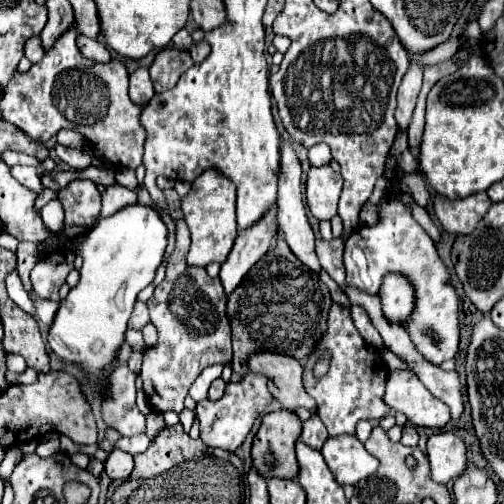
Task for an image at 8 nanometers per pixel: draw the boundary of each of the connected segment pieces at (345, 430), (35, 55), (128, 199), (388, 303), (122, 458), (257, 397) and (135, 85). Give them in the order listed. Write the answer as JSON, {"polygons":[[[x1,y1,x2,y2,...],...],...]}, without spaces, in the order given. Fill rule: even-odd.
{"polygons":[[[335,302,335,304,331,306,331,310,329,310,329,320,327,320,327,332,325,332,325,336,321,336,321,340,317,342,317,350,315,350,315,352,311,352,311,354,309,354,309,356,307,356,307,358,305,358,303,362,301,362,301,366,303,366,303,384,305,384,305,390,307,390,307,394,309,394,309,396,313,396,313,400,317,402,317,414,319,414,319,418,323,420,323,424,327,426,327,430,329,430,329,436,339,436,339,434,355,434,355,424,357,424,357,420,381,420,381,418,383,418,383,416,385,416,385,414,389,412,389,408,387,408,387,406,385,406,385,402,383,402,383,392,385,392,385,378,387,378,387,366,385,366,385,362,381,360,381,356,379,356,379,352,375,352,377,348,375,348,375,346,371,346,371,344,367,344,367,342,365,342,365,340,361,338,361,334,359,334,359,330,357,330,357,328,353,326,353,320,351,320,351,314,349,314,349,308,345,308,345,306,341,306,341,304,337,304,337,302],[323,348,329,348,329,350,331,350,331,368,329,368,329,372,327,372,327,374,325,374,323,378,319,378,319,380,317,380,317,378,313,378,313,372,311,372,311,370,313,370,313,364,315,364,315,360,317,360,317,354,319,354,319,352,323,352],[317,350,319,350,319,352,317,352]],[[33,36,25,42,24,55,28,58,32,64,36,64,43,58,45,50,41,48,41,38,39,36]],[[113,184,105,190,102,200,102,208,96,222,103,218,108,217,116,212,119,212,121,208,125,206,131,206,131,204,137,204,137,194,121,184]],[[389,274,385,276,381,288,379,288,379,300,381,300,381,310,383,316,389,322,397,322,405,326,409,322,409,316,413,314,413,304,415,304,415,292,401,274]],[[111,450,105,462,105,474,111,480,125,480,133,472,133,456,123,450]],[[249,374,239,384,229,382,223,398,219,398,217,402,211,402,211,400,197,402,195,414,199,416,199,424,201,424,201,436,199,438,207,446,235,452,243,444,245,436,249,434,255,418,261,412,265,412,265,408,271,404,271,400,273,400,273,396,267,390,267,378,261,374]],[[137,68,131,74,131,84,129,84,129,96,137,106,149,104,149,100,155,96,153,92,153,82,149,78,149,72,145,68]]]}

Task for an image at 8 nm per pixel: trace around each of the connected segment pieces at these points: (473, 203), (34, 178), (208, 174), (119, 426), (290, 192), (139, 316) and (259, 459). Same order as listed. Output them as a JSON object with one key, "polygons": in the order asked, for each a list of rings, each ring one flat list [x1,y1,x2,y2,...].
{"polygons":[[[477,192,457,200,449,200,437,194,433,200,433,212,437,220,441,222,443,230,451,234,471,234,477,222,489,210,489,206,491,206,491,200,485,192]],[[17,165,11,167,11,172,13,172,13,176,15,176,23,186,27,186,29,190,33,190,33,192,37,192,37,194,43,192,43,184,41,184,41,178,39,178,39,172,36,168]],[[217,168,205,170,193,184,189,194,183,198,183,218,191,230,191,248,187,262,191,266,207,266,211,262,225,262,237,238,235,224,235,184,221,176]],[[125,364,111,372,109,400,103,402,103,420,121,436,137,436,145,432,145,416,135,406,135,378]],[[281,138,281,172,279,172,279,194,277,194,277,222,279,222,279,230,283,234,283,240,289,244,289,248,293,250,293,254,311,270,319,272,319,260,315,256,315,234,309,226,307,214,305,214,305,206,303,206,303,198,301,198,301,166,297,160,297,154,293,150,293,146]],[[135,302,135,310,131,314,131,320,129,320,129,328,135,328,135,330,141,330,145,324,149,322,149,312,147,312,147,304,145,302]],[[275,410,263,416,259,432,253,438,253,466,263,478,295,478,299,472,295,460,295,442,301,434,301,420,291,410]]]}

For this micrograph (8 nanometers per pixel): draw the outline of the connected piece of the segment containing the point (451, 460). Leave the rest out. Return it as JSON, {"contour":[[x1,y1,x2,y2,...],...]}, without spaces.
{"contour":[[451,432,433,434,427,438,427,458,431,462,431,478,449,484,467,466,465,442]]}

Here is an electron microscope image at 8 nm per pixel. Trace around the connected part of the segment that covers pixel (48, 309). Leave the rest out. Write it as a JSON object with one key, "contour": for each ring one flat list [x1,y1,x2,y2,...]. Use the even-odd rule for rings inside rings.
{"contour":[[35,298,33,300,33,306,35,306,35,312,37,312,37,318,43,322,43,324,51,324,57,308,59,308,59,302,53,302,53,300,43,300,43,298]]}

